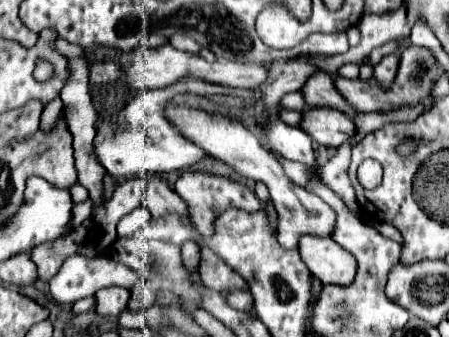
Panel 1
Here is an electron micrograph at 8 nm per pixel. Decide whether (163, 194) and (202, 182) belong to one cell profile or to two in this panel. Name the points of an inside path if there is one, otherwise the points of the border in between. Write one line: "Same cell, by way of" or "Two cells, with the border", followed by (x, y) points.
Two cells, with the border (172, 183), (174, 190), (177, 192), (177, 195), (180, 195), (183, 198), (183, 201), (186, 202), (188, 214), (190, 215), (190, 220)

